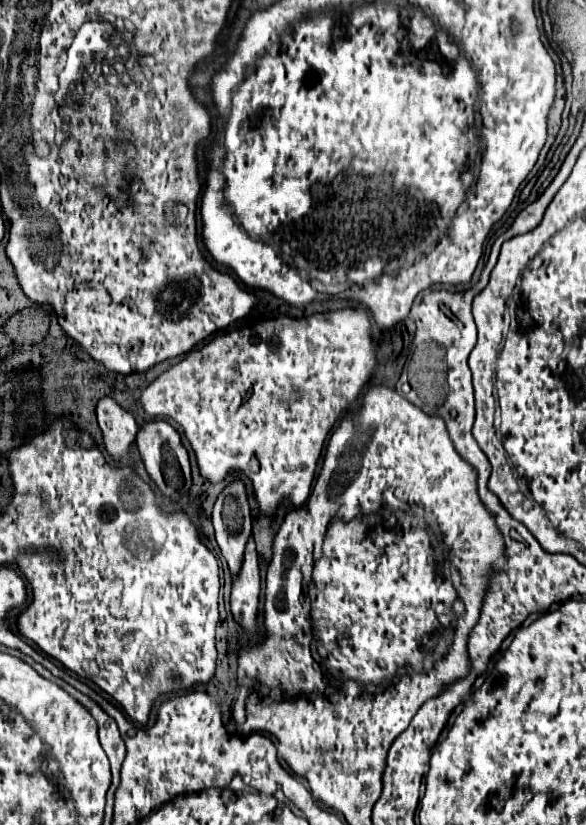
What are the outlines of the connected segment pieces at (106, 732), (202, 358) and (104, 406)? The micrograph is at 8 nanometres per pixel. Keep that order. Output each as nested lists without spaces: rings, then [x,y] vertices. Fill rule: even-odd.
[[[61,683],[61,687],[71,695],[75,697],[79,703],[83,703],[83,707],[93,715],[93,719],[97,721],[99,725],[99,741],[111,761],[111,773],[113,773],[113,781],[111,781],[111,787],[109,787],[109,793],[113,793],[119,785],[119,769],[121,769],[121,763],[125,759],[125,743],[119,735],[119,729],[117,729],[117,723],[89,697],[85,697],[83,693],[79,693],[77,689],[73,689],[69,683]]]
[[[345,307],[321,316],[330,321],[330,330],[326,330],[325,336],[319,334],[319,341],[318,329],[314,329],[314,314],[303,319],[267,319],[217,335],[203,345],[203,349],[189,351],[183,361],[161,373],[139,397],[147,415],[155,419],[171,417],[183,427],[205,481],[221,483],[229,475],[241,473],[253,483],[259,511],[267,517],[275,515],[281,503],[301,507],[307,501],[331,423],[337,423],[351,403],[357,401],[363,385],[377,367],[377,341],[371,335],[367,311]],[[340,333],[341,341],[336,344],[333,341]],[[251,459],[259,463],[257,473],[249,471]]]
[[[103,399],[97,405],[97,419],[103,431],[103,443],[107,453],[117,463],[129,459],[131,445],[135,443],[139,433],[139,425],[133,419],[133,415],[123,411],[119,405],[115,405],[115,401]]]

